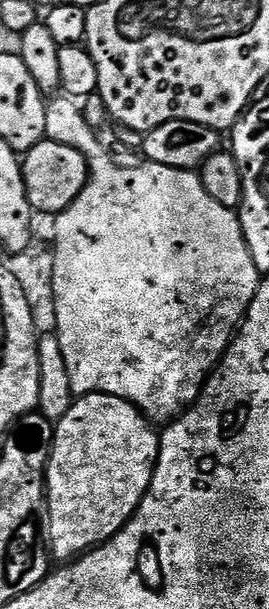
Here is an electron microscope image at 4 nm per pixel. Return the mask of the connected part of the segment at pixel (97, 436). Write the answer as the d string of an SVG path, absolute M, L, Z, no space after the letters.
M90 394L73 399L72 405L60 420L55 421L52 452L48 456L46 473L46 544L56 562L71 562L91 548L105 544L138 510L150 482L160 453L157 429L152 429L148 417L122 398L110 394Z

